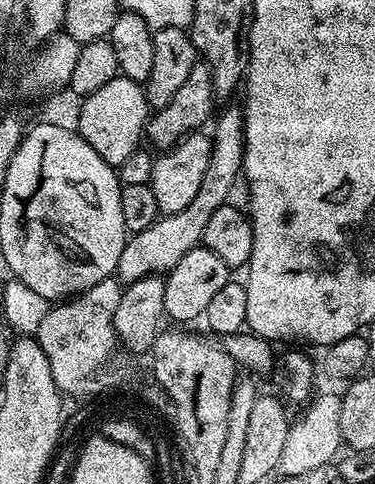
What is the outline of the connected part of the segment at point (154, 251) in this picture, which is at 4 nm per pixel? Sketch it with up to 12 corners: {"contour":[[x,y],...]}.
{"contour":[[243,108],[214,117],[197,196],[128,237],[117,278],[166,275],[228,205],[245,156]]}

